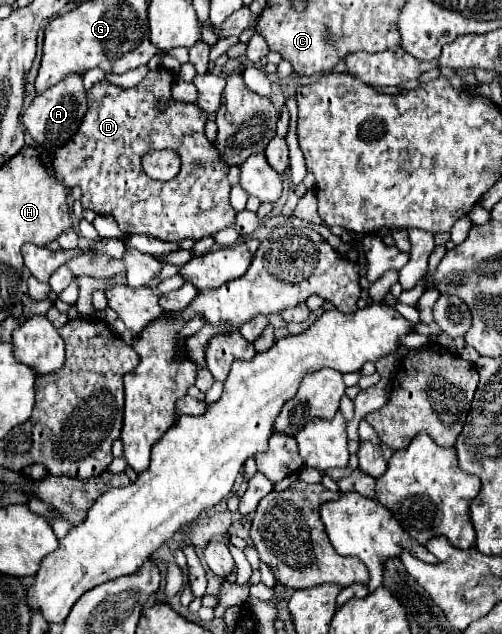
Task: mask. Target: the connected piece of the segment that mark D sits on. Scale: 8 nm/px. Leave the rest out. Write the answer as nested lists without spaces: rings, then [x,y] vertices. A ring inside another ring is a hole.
[[[165,68],[151,70],[135,88],[119,88],[109,82],[97,82],[87,94],[87,114],[77,130],[77,134],[53,156],[55,176],[67,186],[79,186],[83,192],[83,208],[95,214],[113,216],[125,234],[149,234],[165,242],[181,242],[185,238],[201,240],[213,236],[217,230],[235,224],[235,210],[229,204],[229,182],[227,166],[219,160],[217,150],[205,138],[203,128],[207,114],[195,104],[183,104],[171,98],[173,74]],[[165,104],[163,110],[157,106]],[[151,150],[173,150],[181,156],[181,172],[167,182],[157,182],[149,178],[141,168],[141,156]]]

